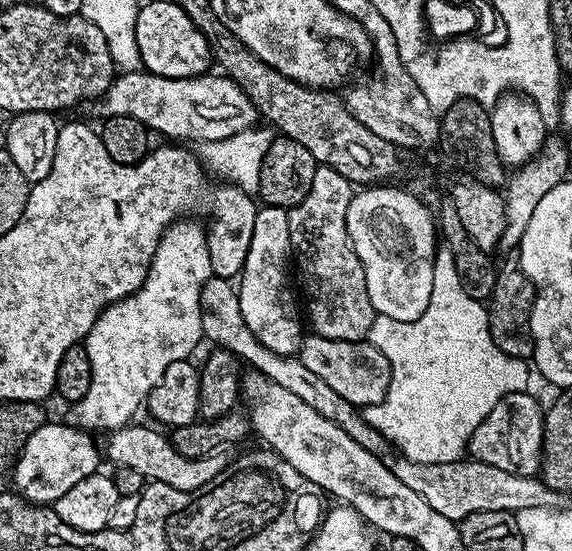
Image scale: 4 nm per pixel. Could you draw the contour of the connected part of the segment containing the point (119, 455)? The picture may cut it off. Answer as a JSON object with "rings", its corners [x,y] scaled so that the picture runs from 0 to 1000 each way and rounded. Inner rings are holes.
{"rings":[[[226,768],[213,779],[201,780],[189,800],[189,829],[203,848],[229,848],[241,855],[259,873],[290,877],[290,884],[304,884],[311,891],[341,895],[357,887],[386,858],[397,844],[400,831],[392,831],[390,820],[369,822],[353,833],[325,833],[304,819],[299,799],[278,786],[278,777],[259,771]],[[273,777],[273,779],[264,779]]]}

